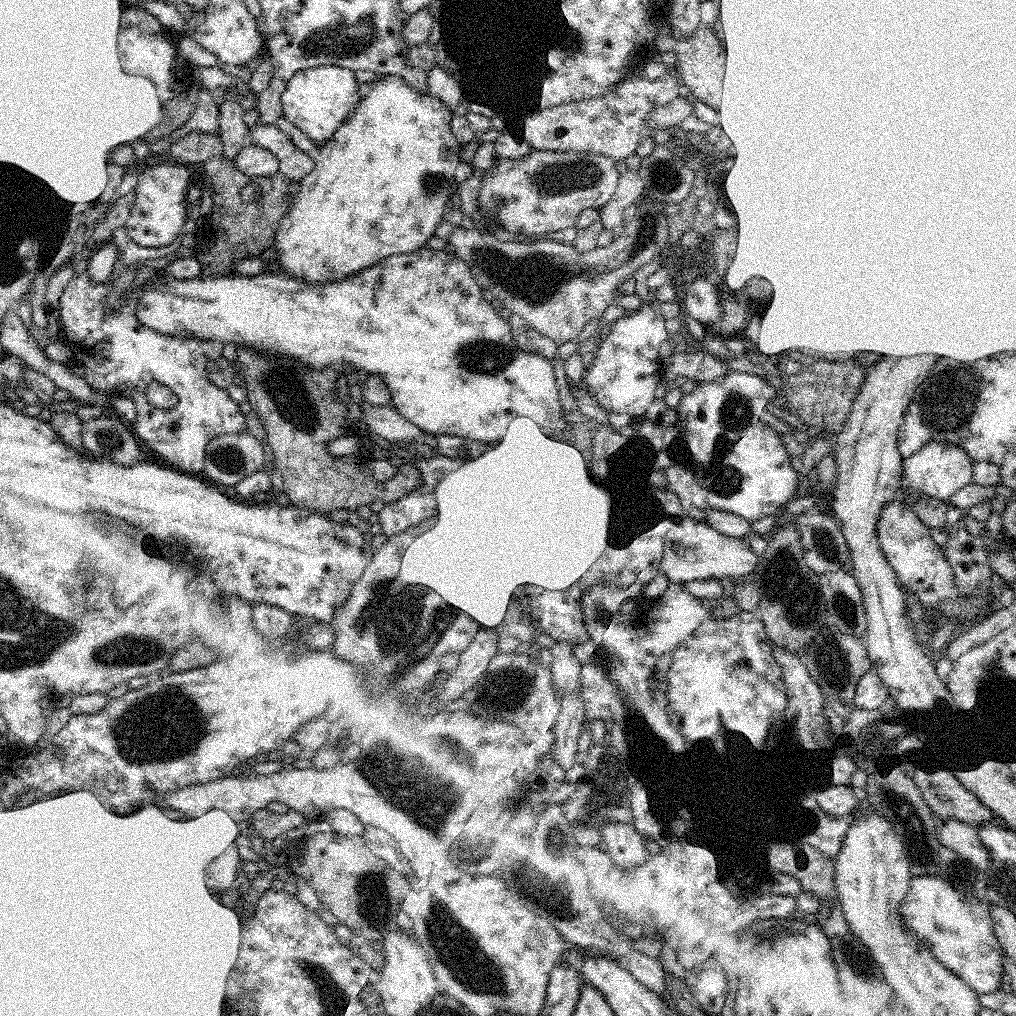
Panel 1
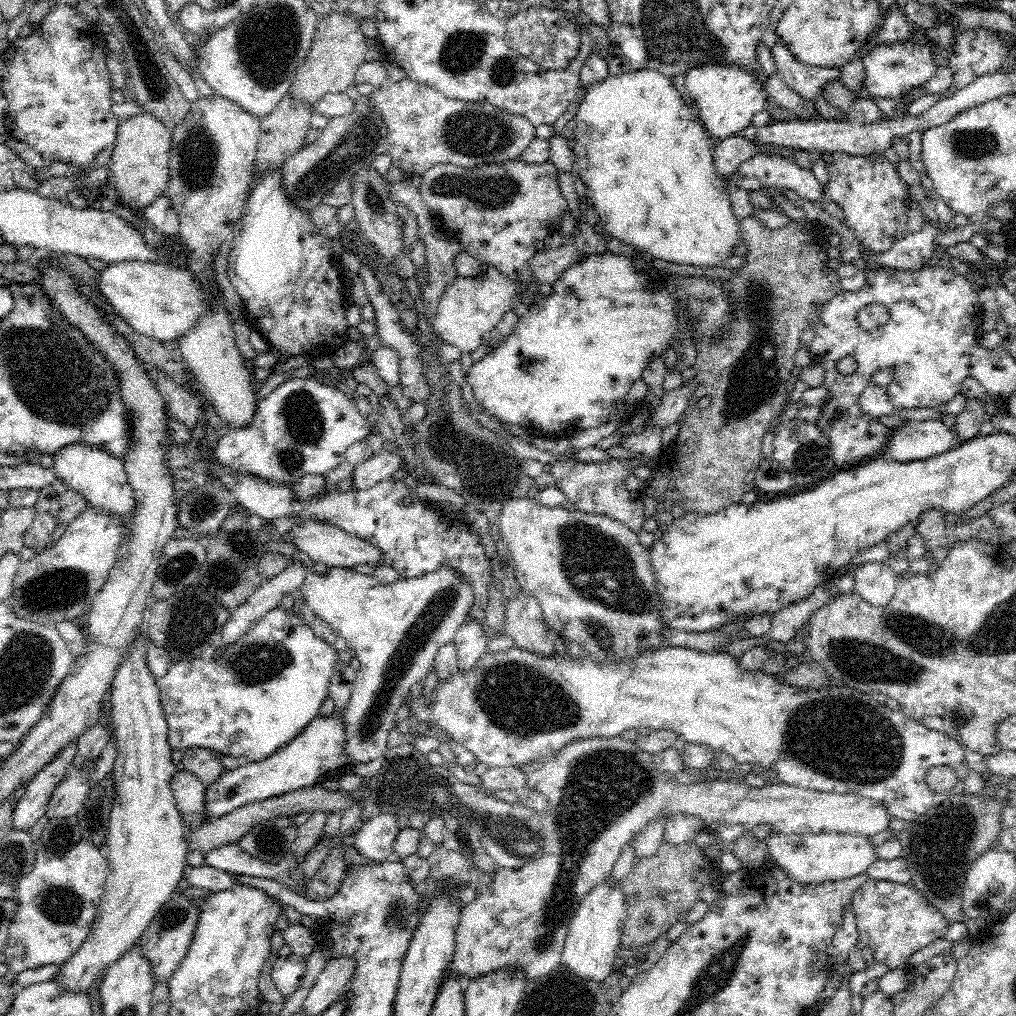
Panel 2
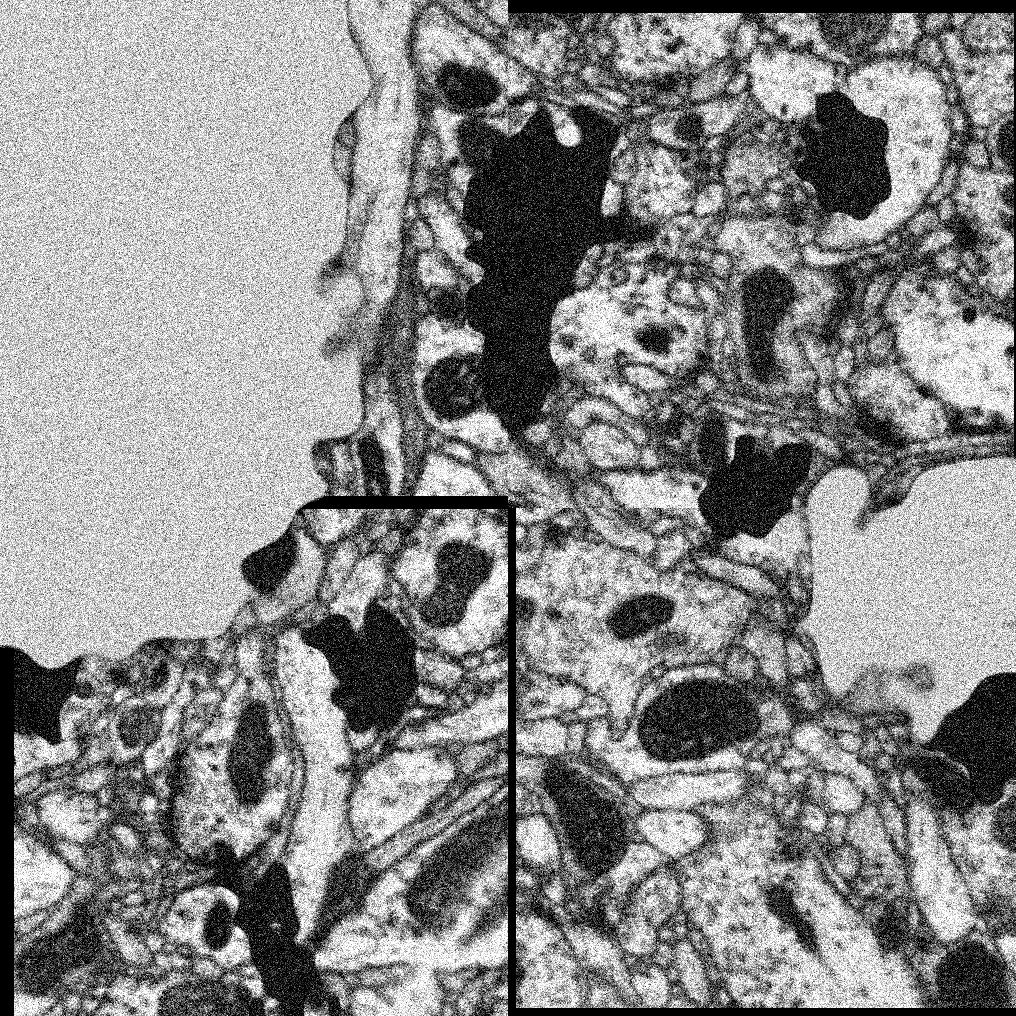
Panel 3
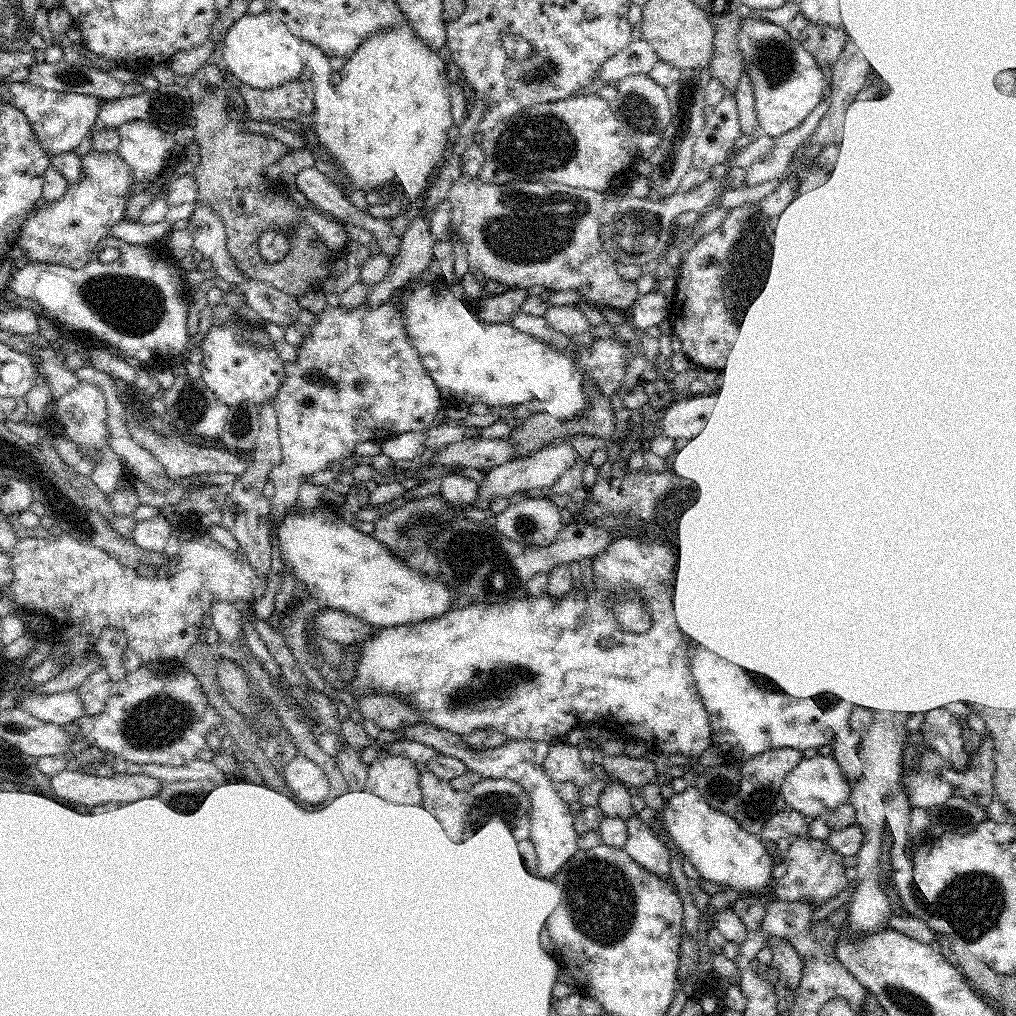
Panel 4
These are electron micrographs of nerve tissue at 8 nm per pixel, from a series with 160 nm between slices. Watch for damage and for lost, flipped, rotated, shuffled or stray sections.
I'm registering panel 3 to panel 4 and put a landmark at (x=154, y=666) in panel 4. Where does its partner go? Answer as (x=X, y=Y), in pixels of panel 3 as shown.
(x=684, y=663)

